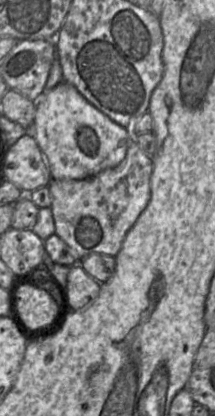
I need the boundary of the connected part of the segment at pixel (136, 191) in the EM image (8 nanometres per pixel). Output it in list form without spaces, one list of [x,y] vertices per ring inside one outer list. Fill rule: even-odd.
[[[133,136],[130,139],[125,158],[117,166],[79,180],[51,179],[48,188],[51,195],[50,208],[54,219],[55,234],[77,253],[77,260],[83,259],[91,253],[106,254],[113,257],[117,255],[127,232],[150,200],[152,170],[151,157],[140,149],[135,136]]]

